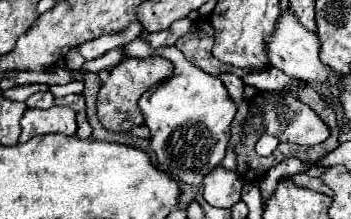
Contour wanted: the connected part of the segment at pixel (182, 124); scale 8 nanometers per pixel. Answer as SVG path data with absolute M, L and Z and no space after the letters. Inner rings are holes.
M176 46L156 48L156 52L174 64L172 78L156 84L148 92L144 92L140 98L140 110L142 110L144 120L152 132L150 140L152 140L152 148L156 152L158 166L162 172L166 172L168 176L172 176L180 182L186 182L190 186L202 186L202 178L212 168L222 164L222 160L226 156L226 148L230 142L230 124L232 124L234 114L236 114L236 104L234 104L234 100L230 100L228 90L220 82L220 78L208 76L206 72L202 72L200 68L190 64Z

